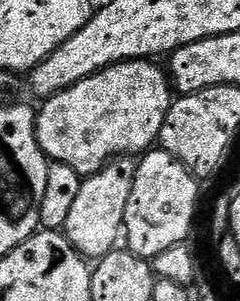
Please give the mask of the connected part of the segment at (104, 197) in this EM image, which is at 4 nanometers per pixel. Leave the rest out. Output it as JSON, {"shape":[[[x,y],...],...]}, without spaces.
{"shape":[[[114,160],[104,166],[98,174],[90,174],[79,188],[79,196],[67,216],[63,233],[69,243],[86,260],[99,260],[112,250],[118,249],[125,229],[127,200],[131,200],[133,177],[137,171],[137,162],[133,160]]]}

